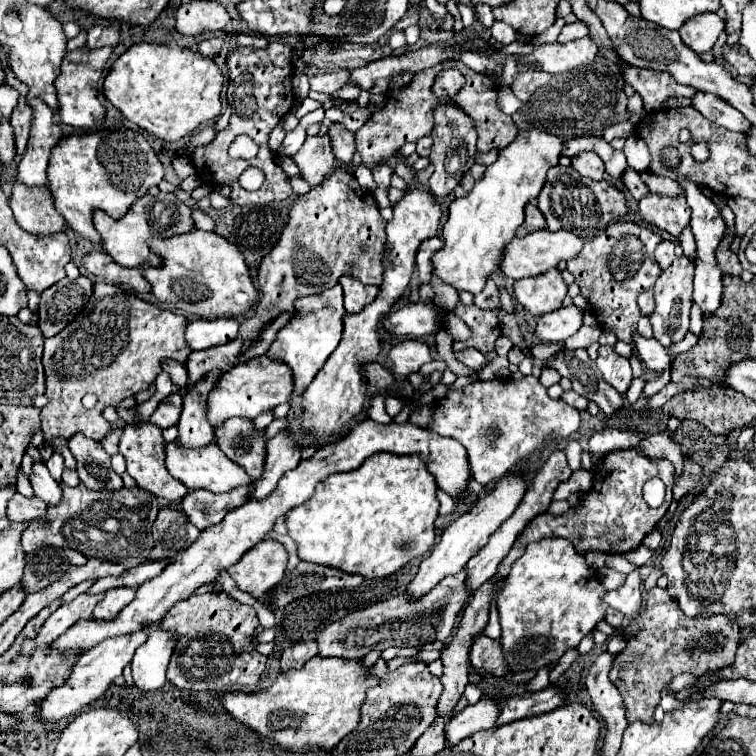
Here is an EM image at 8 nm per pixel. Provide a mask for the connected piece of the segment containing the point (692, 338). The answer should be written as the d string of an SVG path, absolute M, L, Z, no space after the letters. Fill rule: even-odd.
M688 332L683 340L672 344L669 350L675 354L689 351L698 342L698 337Z

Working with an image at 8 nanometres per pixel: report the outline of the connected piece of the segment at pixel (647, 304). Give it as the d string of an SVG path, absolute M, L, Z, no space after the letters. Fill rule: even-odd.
M645 290L639 296L639 308L643 312L643 316L651 316L651 310L655 310L655 300L653 300L653 290Z

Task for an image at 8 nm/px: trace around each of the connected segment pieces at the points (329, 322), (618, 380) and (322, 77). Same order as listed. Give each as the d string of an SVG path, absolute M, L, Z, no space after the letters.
M339 282L331 290L325 290L319 296L299 298L299 302L295 302L295 310L299 314L291 318L291 322L285 328L279 330L275 342L267 352L271 360L285 362L291 368L291 374L293 374L291 400L305 392L305 388L313 382L315 374L321 370L321 366L325 364L325 360L331 356L331 352L337 348L341 340L341 330L343 330L341 318L345 314L345 308L343 308L343 290Z
M601 346L595 362L597 362L597 368L601 370L605 382L609 382L619 394L625 394L633 380L629 360L617 356L613 352L613 346Z
M349 68L327 72L327 74L317 74L317 76L309 78L311 90L317 90L317 92L337 92L341 86L345 86L347 74L351 74Z

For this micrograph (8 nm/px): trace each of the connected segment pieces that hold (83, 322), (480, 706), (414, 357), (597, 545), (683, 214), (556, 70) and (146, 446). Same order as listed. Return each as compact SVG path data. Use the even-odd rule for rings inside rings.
M97 282L83 314L57 336L45 340L43 368L45 396L49 398L49 404L41 408L41 432L45 442L53 438L69 440L75 432L101 440L111 430L111 424L103 418L105 406L117 406L139 388L147 388L155 382L163 358L187 362L191 348L183 338L185 326L187 318L181 314L143 302L115 284ZM85 394L97 394L95 408L87 410L83 406L81 400Z
M483 696L477 704L465 706L459 714L455 714L445 726L445 742L457 744L459 740L479 732L491 730L499 716L499 708L493 702L493 696Z
M403 340L395 344L387 356L387 368L399 378L417 372L427 362L433 362L433 352L425 342L419 340Z
M635 448L609 452L605 456L605 460L597 468L593 488L581 498L581 508L579 510L569 510L563 516L551 516L549 512L543 512L543 514L535 516L527 524L523 534L517 538L517 542L511 548L511 552L499 564L499 570L495 574L495 578L507 576L509 570L511 570L511 564L525 552L525 546L529 542L537 542L537 540L541 540L545 536L569 538L581 554L585 554L587 550L601 550L605 554L623 554L623 552L633 550L635 546L641 544L643 536L649 534L655 528L655 524L661 520L661 516L667 512L667 508L669 508L669 504L673 500L671 498L673 476L675 476L675 470L673 470L669 460L645 458ZM655 476L661 478L665 482L665 486L667 486L665 502L659 508L647 506L647 502L643 500L643 494L641 494L643 484L649 478L655 478Z
M649 192L639 200L639 214L645 222L669 232L671 236L679 236L691 218L691 210L683 196L665 196L655 192Z
M587 36L571 40L567 44L541 44L525 58L535 64L541 64L541 70L549 74L565 74L567 70L575 70L579 66L589 66L591 62L595 62L597 48L595 42Z
M141 424L141 426L125 426L123 436L119 440L119 452L125 456L127 460L127 472L129 476L137 482L139 488L151 492L157 498L165 498L169 502L181 502L187 496L187 488L173 478L171 474L167 474L165 468L165 440L161 436L161 428L155 424Z

